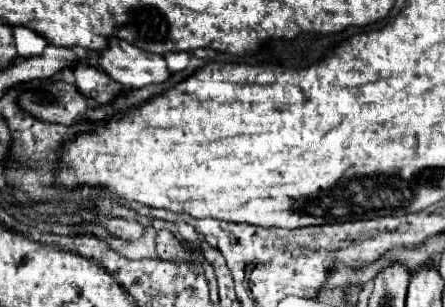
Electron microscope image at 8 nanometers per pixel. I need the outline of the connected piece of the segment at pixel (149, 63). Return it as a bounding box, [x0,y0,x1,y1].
[99,38,171,88]

